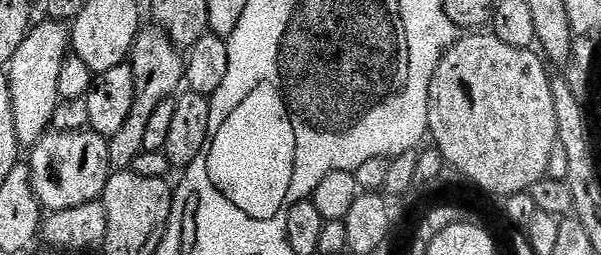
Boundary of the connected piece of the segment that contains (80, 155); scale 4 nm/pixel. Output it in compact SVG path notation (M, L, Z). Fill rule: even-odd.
M58 129L53 133L47 133L42 136L41 141L34 144L29 155L28 178L34 188L34 195L43 208L51 212L101 200L112 174L109 142L89 129Z

